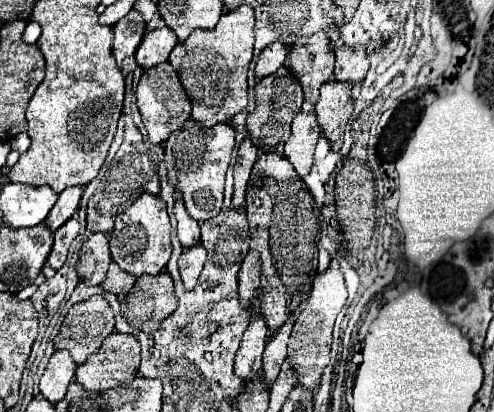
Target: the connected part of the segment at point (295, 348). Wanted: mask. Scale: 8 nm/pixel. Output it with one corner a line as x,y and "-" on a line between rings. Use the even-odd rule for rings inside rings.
332,259
330,267
320,273
314,279
312,291
308,301
304,303
302,313
298,315
290,341
288,341
288,361
294,369
294,375
298,379
300,385
304,385
304,389
308,391
318,391
320,389
320,377
324,367
330,361
330,343
332,343
332,327
336,321
336,315
340,313
340,309
346,303
346,285
344,285
344,277
340,273
340,265
338,259

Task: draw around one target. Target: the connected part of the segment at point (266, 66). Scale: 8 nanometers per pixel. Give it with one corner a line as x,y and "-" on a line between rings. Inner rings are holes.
276,41
276,43
270,43
258,57
258,63
256,63
256,79
262,79
266,75
272,75
278,67
282,67
284,59
286,59
286,53
288,49
284,47
284,43

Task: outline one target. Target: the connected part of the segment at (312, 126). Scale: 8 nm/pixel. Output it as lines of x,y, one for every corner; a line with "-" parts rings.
296,113
292,121
292,135
284,145
284,157
292,163
294,171
302,179
302,151
314,149
314,135
320,133
314,113

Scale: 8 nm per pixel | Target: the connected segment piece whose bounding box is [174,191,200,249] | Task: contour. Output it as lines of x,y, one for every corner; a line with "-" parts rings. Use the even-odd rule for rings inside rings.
176,191
174,195
176,199
176,205
174,205
174,215
176,215
176,223
178,223
178,239
180,239
180,245
184,249
190,249
192,245
198,245
200,243
200,225
186,213
186,207
182,203
182,195

